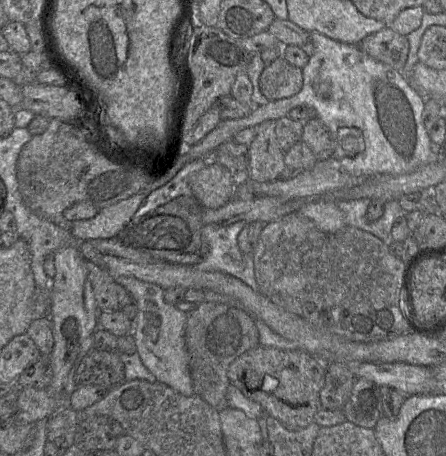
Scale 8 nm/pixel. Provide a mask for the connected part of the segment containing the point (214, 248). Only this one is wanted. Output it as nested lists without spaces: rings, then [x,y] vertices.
[[[238,221],[229,226],[205,225],[202,228],[202,238],[208,245],[208,253],[194,266],[201,271],[226,273],[259,292],[255,278],[254,254],[242,252],[238,245],[238,236],[247,224],[246,221]]]

